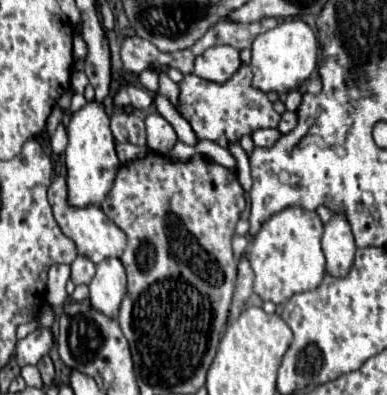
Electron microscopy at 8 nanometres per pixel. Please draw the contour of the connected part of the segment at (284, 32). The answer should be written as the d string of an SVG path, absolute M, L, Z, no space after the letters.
M284 20L276 28L256 36L252 44L252 86L262 92L276 92L284 98L290 90L296 90L304 80L310 78L318 64L318 39L310 26L302 20Z

